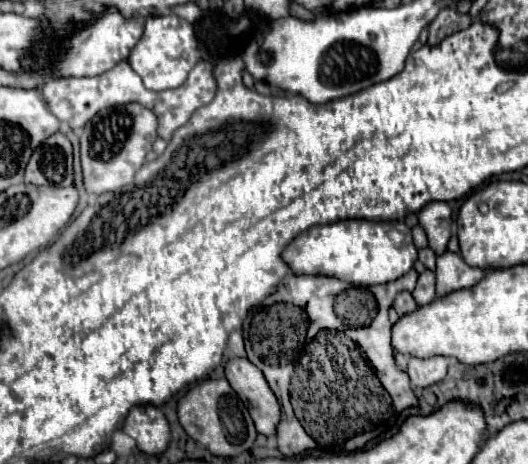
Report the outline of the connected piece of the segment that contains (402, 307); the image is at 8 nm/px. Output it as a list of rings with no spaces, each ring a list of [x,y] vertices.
[[[401,291],[401,293],[397,295],[397,299],[393,301],[393,307],[397,309],[399,315],[405,315],[405,313],[415,311],[415,309],[417,309],[417,303],[415,303],[415,299],[411,297],[409,291]]]

